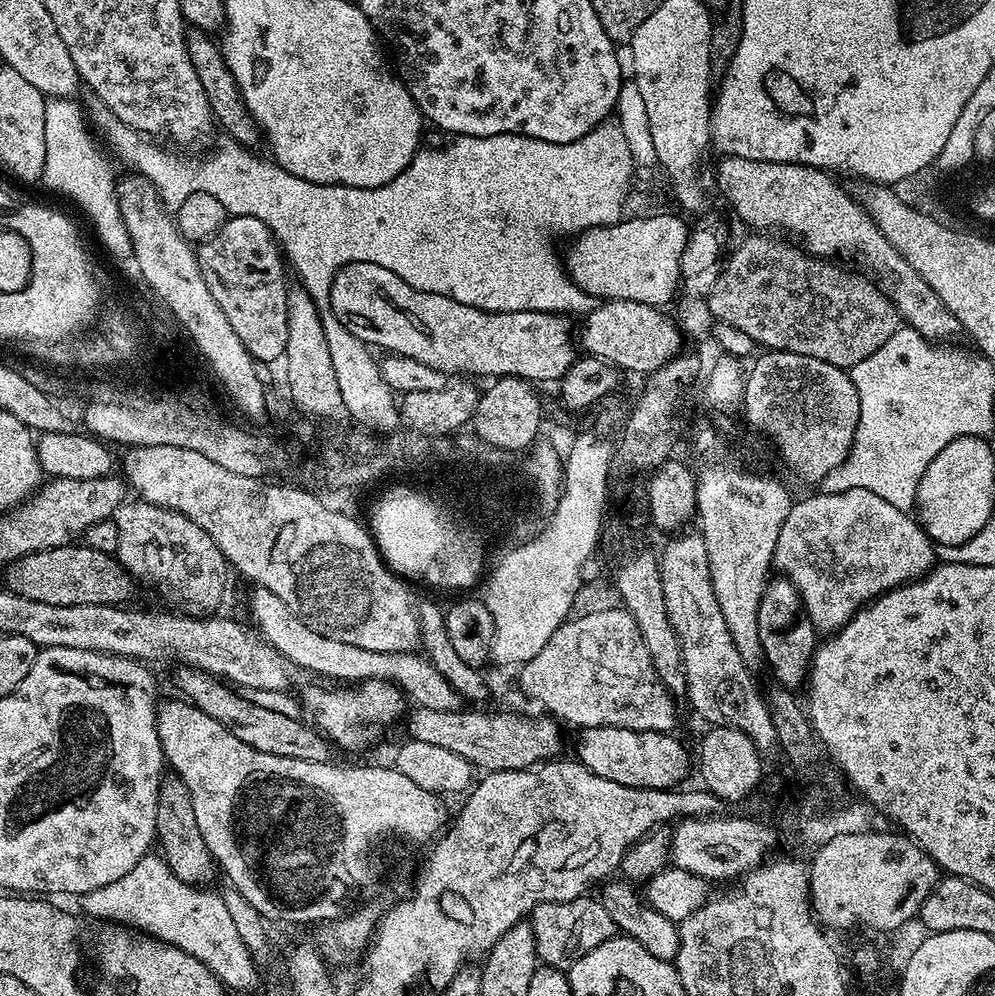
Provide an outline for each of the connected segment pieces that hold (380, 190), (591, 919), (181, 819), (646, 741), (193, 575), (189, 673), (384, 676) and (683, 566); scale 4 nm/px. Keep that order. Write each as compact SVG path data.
M113 119L113 120L112 120L112 121L111 121L111 123L112 123L112 148L113 148L113 150L114 150L114 151L116 151L116 152L117 152L117 154L118 154L118 155L120 155L120 156L121 156L121 158L122 158L122 159L124 159L124 160L125 160L125 162L126 162L126 163L128 163L128 164L129 164L129 166L130 166L130 167L132 167L132 168L133 168L133 170L134 170L134 171L136 171L136 172L133 172L133 173L136 173L136 174L139 174L139 175L140 175L140 176L141 176L141 177L143 177L143 179L145 179L145 180L147 180L147 181L148 181L148 183L150 183L150 184L152 184L152 185L154 185L154 187L155 187L155 188L156 188L156 194L157 194L157 197L158 197L158 199L159 199L159 201L160 201L160 203L161 203L161 204L163 204L163 205L164 205L164 207L165 207L165 208L167 208L167 209L169 209L169 210L174 210L174 209L176 209L176 208L177 208L177 207L178 207L178 206L182 206L182 202L183 202L183 201L184 201L184 198L185 198L185 197L186 197L186 196L189 196L189 195L190 195L190 194L194 194L194 193L195 193L195 192L205 192L205 193L206 193L206 194L214 194L214 198L218 198L218 202L222 202L222 206L226 206L226 210L227 210L227 211L228 211L228 215L229 215L229 216L249 216L249 217L250 217L250 218L258 218L258 219L259 219L259 220L260 220L260 221L262 221L262 223L264 223L264 224L265 224L265 226L267 226L267 228L269 228L269 229L270 229L270 230L271 230L271 232L273 232L273 233L274 233L274 235L275 235L275 237L276 237L276 239L277 239L277 241L278 241L278 243L279 243L279 245L280 245L280 247L281 247L281 249L282 249L282 252L283 252L283 255L284 255L284 256L285 256L285 257L286 257L286 260L287 260L287 263L288 263L288 264L289 264L289 265L290 265L290 266L291 266L291 269L292 269L292 266L293 266L293 268L294 268L294 269L295 269L295 270L296 270L296 274L297 274L297 276L298 276L298 277L299 277L299 278L300 278L300 280L298 280L298 284L299 284L299 287L301 287L301 288L305 288L305 290L307 290L307 292L308 292L308 293L309 293L309 294L310 294L310 298L314 298L314 302L315 302L315 303L316 303L316 305L317 305L317 306L324 306L324 305L327 305L327 304L328 304L328 295L329 295L329 294L330 294L330 290L331 290L331 289L332 289L332 279L334 279L334 277L335 277L335 276L336 276L336 272L337 272L337 271L338 271L338 270L339 270L339 268L343 268L343 267L344 267L344 265L345 265L345 264L357 264L357 263L358 263L358 262L374 262L374 266L386 266L386 270L394 270L394 274L398 274L398 278L402 278L402 282L406 282L406 283L407 283L407 284L409 284L409 285L410 285L410 286L414 286L414 287L415 287L415 288L417 288L417 289L418 289L418 290L422 290L422 291L423 291L423 292L429 292L429 293L430 293L430 294L442 294L442 295L443 295L443 296L445 296L445 297L446 297L446 298L450 298L450 299L451 299L451 300L453 300L453 301L454 301L454 302L462 302L462 303L463 303L463 304L465 304L465 305L466 305L466 306L474 306L474 307L475 307L475 308L477 308L477 309L478 309L478 310L486 310L486 311L487 311L487 312L517 312L517 311L518 311L518 310L534 310L534 311L535 311L535 312L559 312L559 313L561 313L561 314L573 314L573 313L572 313L572 312L580 312L580 313L579 313L579 314L587 314L587 313L590 313L590 312L593 312L593 310L595 310L595 309L596 309L596 305L597 305L597 303L598 303L598 300L597 300L597 297L594 297L594 296L591 296L591 294L590 294L590 293L588 293L588 292L583 292L583 291L582 291L582 289L580 289L580 288L579 288L579 287L578 287L578 285L576 285L576 284L575 284L575 283L574 283L574 281L573 281L573 280L572 280L572 277L571 277L571 276L569 276L569 275L568 275L568 273L567 273L567 271L566 271L566 268L565 268L565 265L564 265L564 264L563 264L563 263L562 263L562 260L561 260L561 257L560 257L560 260L559 260L559 258L558 258L558 257L556 257L556 248L555 248L555 246L554 246L554 245L552 245L552 239L554 239L554 238L555 238L555 236L568 236L568 237L567 237L567 238L575 238L575 237L577 237L577 236L579 236L579 235L580 235L580 233L581 233L581 232L583 232L583 231L585 231L585 230L587 230L587 229L590 229L590 228L596 228L596 144L604 144L604 140L616 140L616 129L618 129L618 128L619 128L619 126L620 126L620 125L619 125L619 124L617 124L617 123L615 123L615 122L605 122L605 123L603 123L603 124L600 124L600 125L599 125L599 126L597 126L597 128L595 128L595 130L593 130L593 131L592 131L592 132L591 132L591 133L590 133L590 134L586 134L586 135L585 135L585 136L583 136L583 137L582 137L582 138L578 138L578 139L577 139L577 140L575 140L575 141L574 141L574 142L570 142L570 143L569 143L569 144L555 144L555 143L554 143L554 142L542 142L542 141L541 141L541 140L539 140L539 139L538 139L538 138L530 138L530 137L529 137L529 136L515 136L515 135L514 135L514 134L498 134L498 135L497 135L497 136L456 136L456 137L455 137L455 139L453 139L453 141L454 141L454 142L453 142L453 144L448 144L448 145L446 145L446 146L445 146L445 148L428 148L428 146L424 146L424 147L421 147L421 149L420 149L420 151L419 151L419 152L417 152L417 154L416 154L416 157L415 157L415 158L414 158L414 159L413 159L413 160L412 160L412 161L411 161L411 162L410 162L410 166L406 166L406 170L402 170L402 174L398 174L398 178L394 178L394 179L393 179L393 180L391 180L391 182L389 182L389 183L388 183L388 184L387 184L387 185L386 185L386 186L378 186L378 187L377 187L377 188L351 188L351 187L350 187L350 186L342 186L342 185L341 185L341 184L315 184L315 183L314 183L314 182L306 182L306 180L305 180L305 179L304 179L304 178L298 178L298 177L297 177L297 176L295 176L295 175L294 175L294 174L290 174L290 173L289 173L289 172L288 172L288 171L286 171L286 169L284 169L284 168L281 168L281 167L280 167L280 165L279 165L279 164L277 164L277 163L275 163L275 162L273 162L273 161L272 161L272 160L271 160L271 159L268 159L268 158L265 158L265 160L259 160L259 158L258 158L258 157L256 157L256 156L255 156L255 155L256 155L256 154L257 154L257 153L256 153L256 152L255 152L255 151L252 151L252 150L251 150L251 149L248 149L248 148L245 148L245 147L244 147L244 145L243 145L243 144L238 144L238 143L236 143L236 141L235 141L235 140L233 140L233 139L231 139L231 138L228 138L228 139L225 139L225 141L226 141L226 142L225 142L225 144L220 144L220 145L218 145L218 146L217 146L217 148L216 148L216 149L214 149L214 150L213 150L213 152L212 152L212 153L210 153L210 154L209 154L209 156L204 156L204 157L202 157L202 158L201 158L201 160L183 160L183 158L182 158L182 157L180 157L180 156L175 156L175 154L174 154L174 153L172 153L172 152L167 152L167 150L166 150L166 149L164 149L164 148L159 148L159 146L158 146L158 145L156 145L156 144L159 144L159 143L157 143L157 141L156 141L156 140L155 140L155 139L152 139L152 138L149 138L149 137L147 137L147 136L145 136L145 135L143 135L143 134L141 134L141 133L139 133L139 132L135 132L135 130L133 130L133 129L132 129L132 128L131 128L131 127L130 127L130 126L126 126L126 125L125 125L125 124L123 124L123 123L122 123L122 121L120 121L120 120L118 120L118 119Z
M585 894L565 904L539 904L532 911L530 923L536 934L536 954L541 965L567 970L578 958L590 954L594 946L602 946L618 929L600 902L592 904Z
M175 774L165 775L160 781L156 838L163 860L182 882L208 886L218 876L218 865L202 838L202 830L198 830L198 821L194 819L194 802L190 798L190 790L186 790L186 782L182 782Z
M585 728L579 733L580 741L576 744L575 759L581 764L587 766L594 774L598 774L598 778L610 778L610 782L618 782L622 786L630 786L631 788L667 788L675 789L688 776L688 752L684 749L684 744L680 740L675 740L675 735L666 732L639 732L638 730L630 730L629 728Z
M130 500L121 504L113 513L112 521L117 527L115 555L120 564L127 569L133 579L160 586L161 590L181 607L179 609L183 613L197 618L215 613L212 611L221 604L226 590L230 565L216 542L212 540L212 536L180 512L143 500L135 501Z
M195 666L177 667L176 684L180 687L179 695L189 704L193 704L202 714L210 714L222 726L226 726L234 734L234 738L242 738L246 746L254 746L254 750L262 750L262 754L278 754L282 758L302 758L306 762L329 763L333 759L333 745L327 736L321 734L311 723L303 724L284 712L275 712L264 704L255 704L247 700L235 687L229 686L223 679L210 672L201 672Z
M253 587L252 597L248 600L248 608L252 611L252 618L260 630L263 641L283 658L289 665L305 668L316 676L325 676L328 682L363 682L366 680L386 680L403 692L413 705L430 710L457 711L461 707L462 699L450 684L435 669L431 661L415 651L398 653L378 653L364 650L347 642L340 642L335 638L328 638L310 629L306 623L298 618L294 611L286 606L282 599L273 591Z
M693 530L685 536L673 535L672 541L659 553L660 577L662 578L662 594L666 598L666 610L674 630L678 634L678 642L682 650L684 677L686 678L686 700L692 703L692 708L708 723L708 726L718 728L733 728L742 730L746 738L754 742L754 746L762 754L768 754L771 748L777 747L776 731L772 715L768 710L765 697L756 689L754 676L743 665L741 655L731 640L726 620L719 609L718 599L715 598L714 586L710 574L710 561L707 558L706 542L699 531Z

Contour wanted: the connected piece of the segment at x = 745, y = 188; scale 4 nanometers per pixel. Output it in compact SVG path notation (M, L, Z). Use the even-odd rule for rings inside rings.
M724 156L721 164L716 168L716 184L720 187L722 195L728 199L730 207L736 211L736 216L744 224L749 224L752 230L779 230L781 233L793 232L797 236L805 252L817 258L840 258L836 256L850 256L858 260L863 266L863 271L878 277L879 285L891 297L896 309L900 312L900 319L909 328L917 331L918 335L925 336L931 342L938 338L961 335L962 329L958 318L946 310L942 298L930 290L926 278L890 246L886 234L878 230L878 226L868 217L868 212L859 204L852 195L847 196L834 181L829 173L822 168L811 168L805 164L779 164L778 162L762 162L752 160L748 156Z

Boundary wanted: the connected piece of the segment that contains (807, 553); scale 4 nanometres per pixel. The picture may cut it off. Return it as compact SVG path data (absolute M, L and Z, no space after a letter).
M852 489L845 493L819 493L805 500L797 499L782 523L772 562L775 571L780 571L777 573L798 590L804 614L817 633L831 634L846 626L865 604L925 576L937 560L937 549L907 511L892 506L869 490Z

